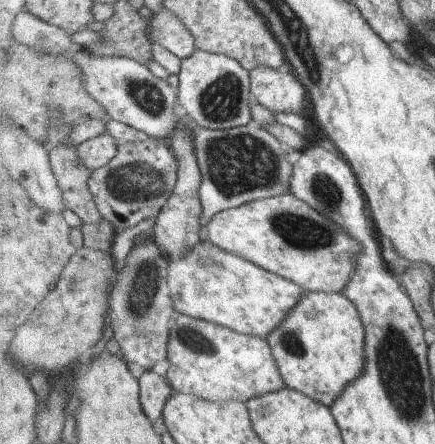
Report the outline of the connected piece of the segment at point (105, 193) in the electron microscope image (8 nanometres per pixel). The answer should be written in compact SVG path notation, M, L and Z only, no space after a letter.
M148 139L127 143L119 147L116 157L98 168L89 182L92 199L97 203L102 217L109 219L116 233L140 225L148 217L158 217L176 187L179 161L171 143Z

